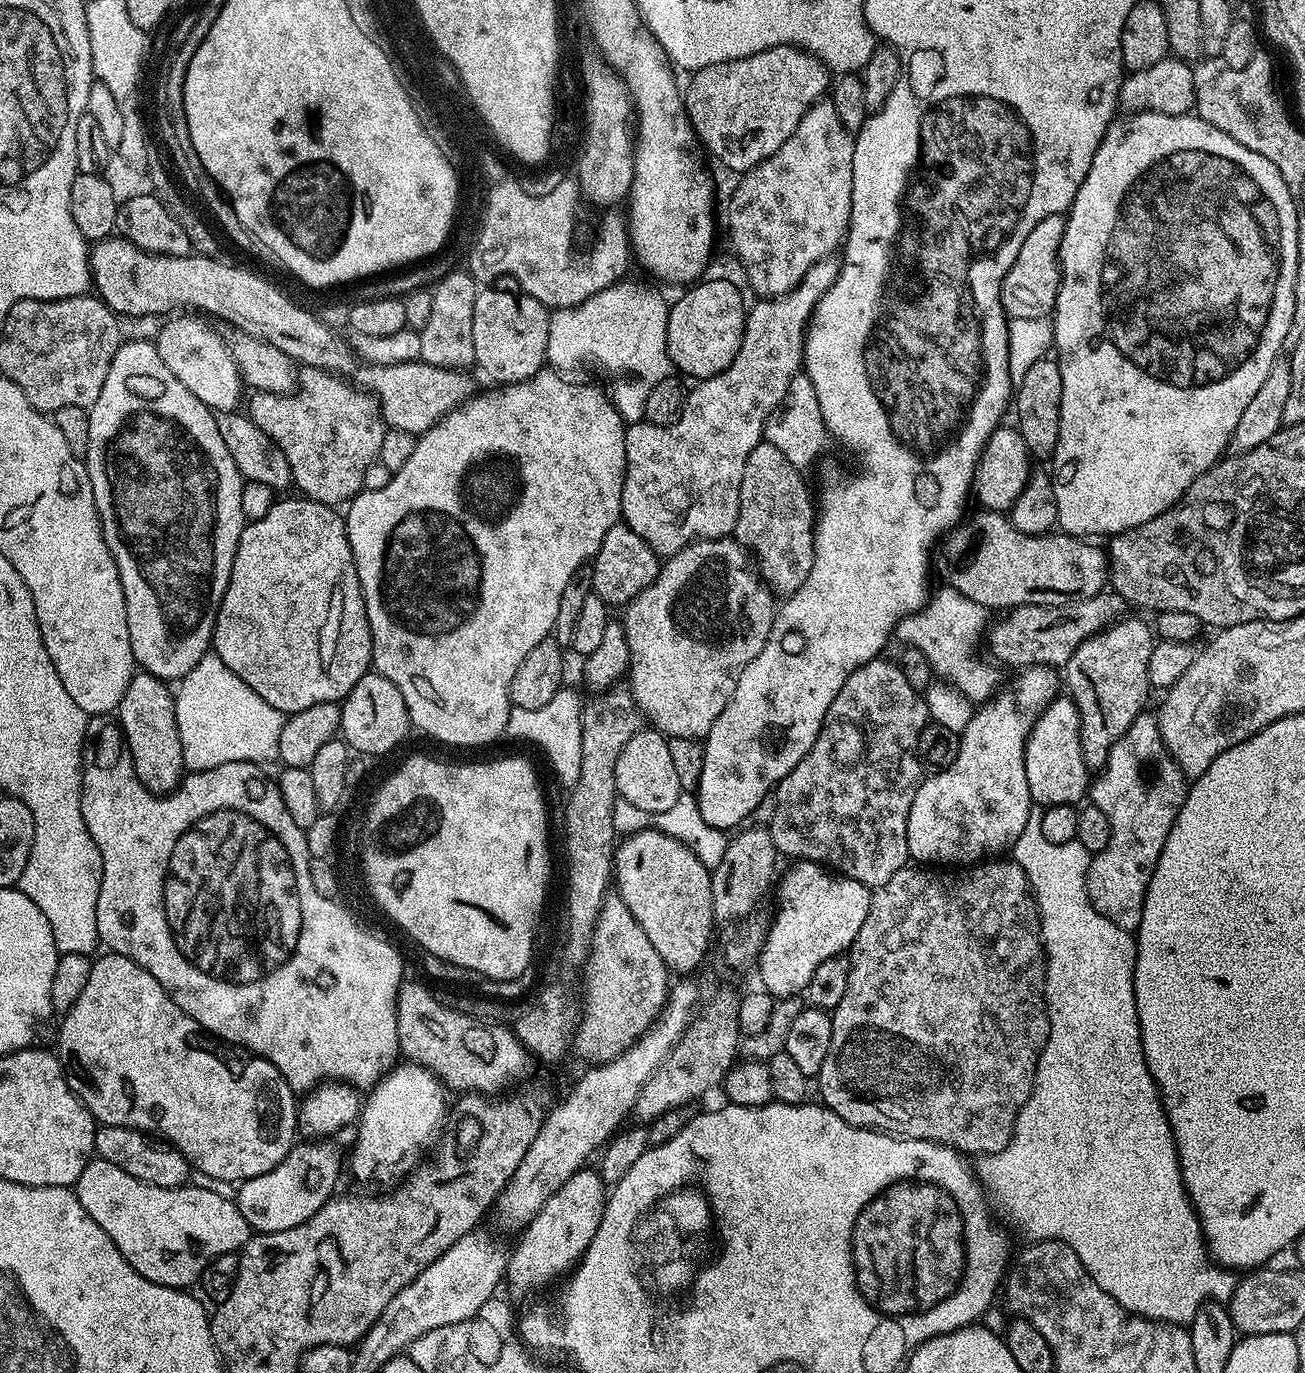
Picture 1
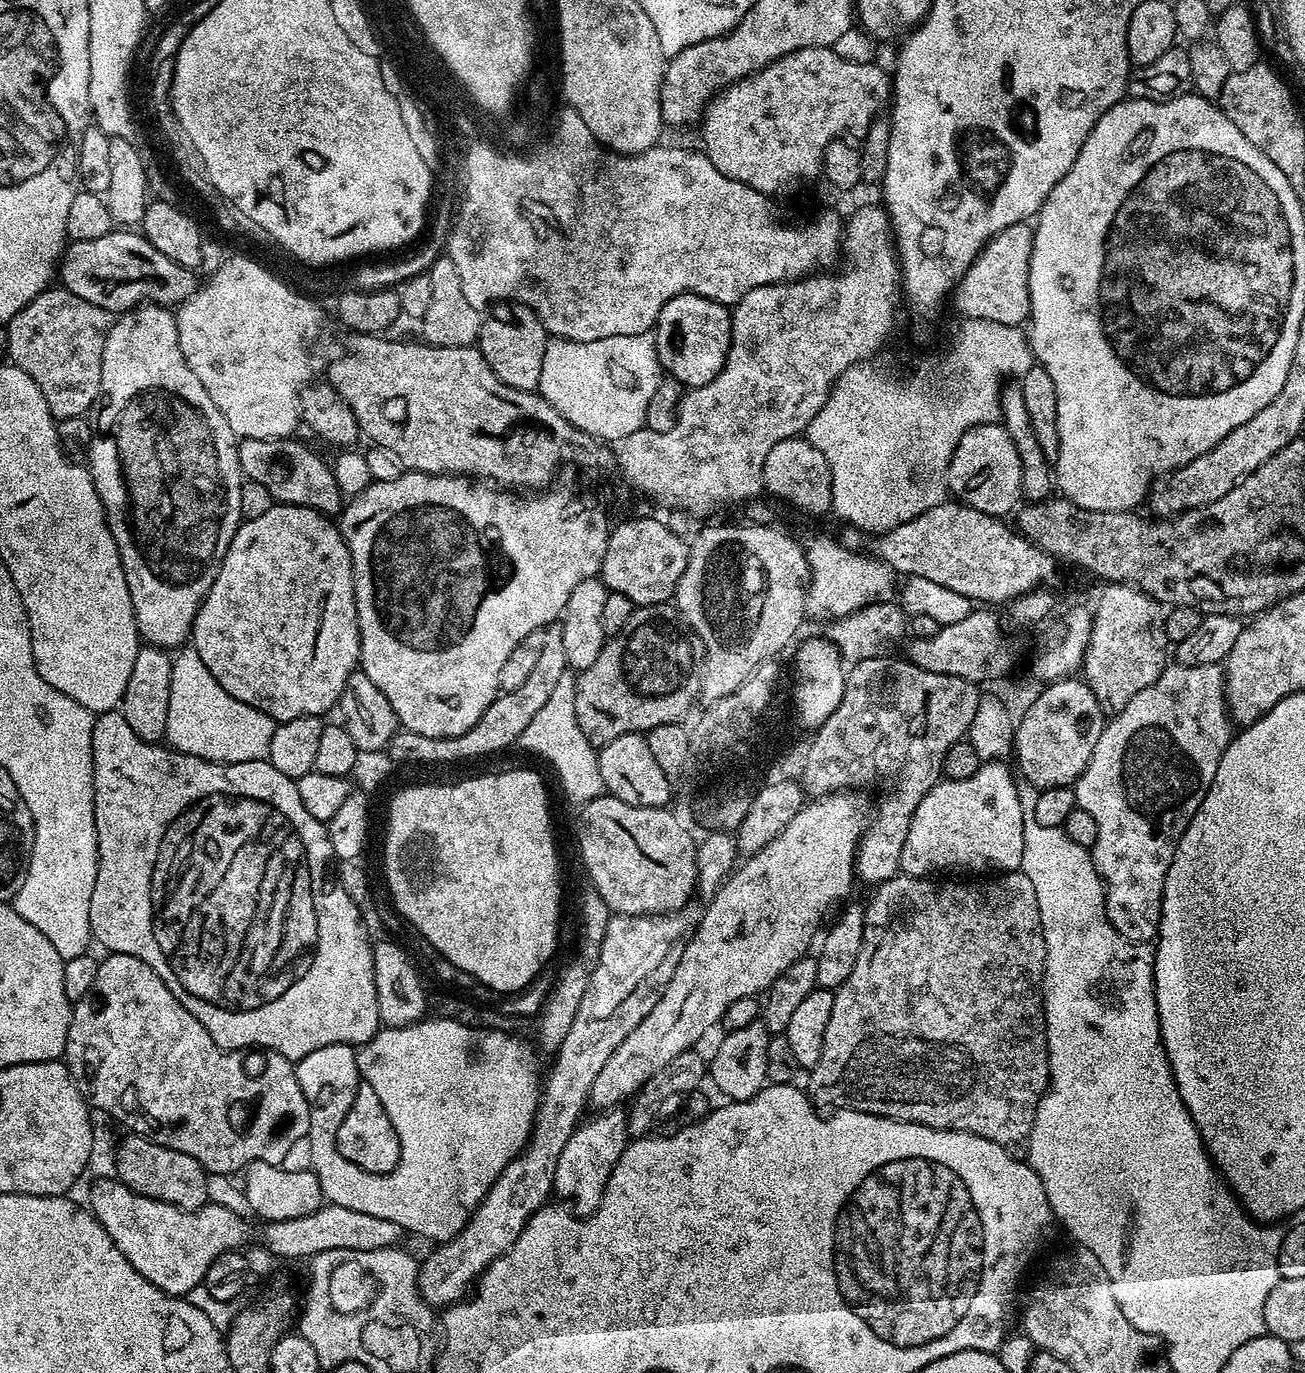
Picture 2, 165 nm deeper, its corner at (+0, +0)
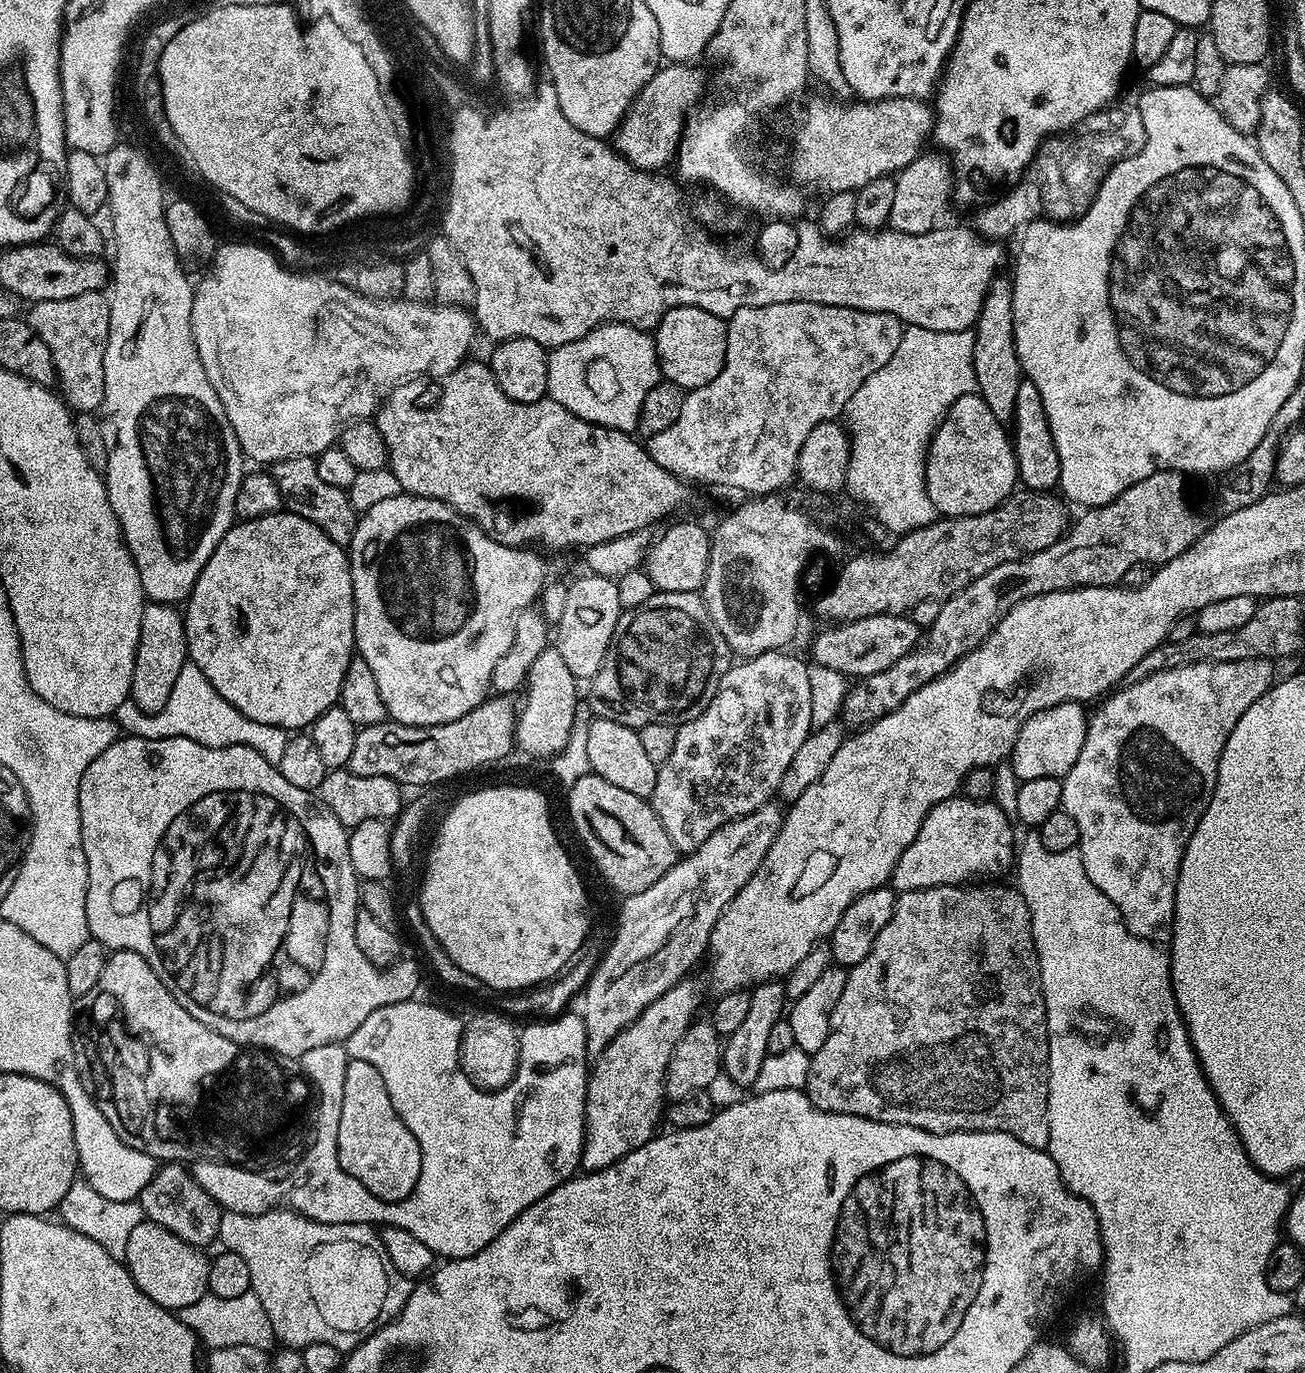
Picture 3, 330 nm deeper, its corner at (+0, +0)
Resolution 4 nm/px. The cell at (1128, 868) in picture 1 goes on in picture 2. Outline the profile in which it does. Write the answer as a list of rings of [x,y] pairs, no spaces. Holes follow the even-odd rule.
[[[1172,662],[1156,682],[1151,682],[1144,690],[1138,690],[1130,702],[1126,703],[1120,713],[1113,715],[1107,721],[1098,738],[1098,746],[1094,746],[1094,754],[1090,754],[1090,762],[1086,770],[1076,781],[1076,807],[1086,810],[1094,822],[1098,822],[1098,838],[1090,849],[1092,861],[1096,864],[1096,873],[1104,881],[1106,899],[1104,913],[1108,915],[1110,926],[1135,944],[1146,944],[1155,941],[1160,930],[1160,915],[1162,914],[1162,890],[1166,882],[1166,870],[1170,870],[1170,862],[1174,858],[1174,850],[1186,830],[1188,820],[1194,818],[1198,806],[1202,806],[1202,798],[1206,798],[1206,790],[1210,790],[1210,782],[1214,782],[1214,773],[1218,771],[1218,762],[1222,762],[1222,754],[1232,741],[1234,725],[1228,715],[1228,704],[1224,701],[1224,669],[1219,664],[1210,666],[1182,666]]]

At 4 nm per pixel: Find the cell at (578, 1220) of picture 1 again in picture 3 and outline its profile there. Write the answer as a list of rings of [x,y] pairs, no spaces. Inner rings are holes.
[[[692,978],[680,980],[666,994],[654,998],[630,1026],[626,1026],[595,1057],[588,1077],[586,1106],[584,1107],[584,1145],[580,1155],[580,1168],[584,1172],[601,1172],[606,1166],[618,1162],[630,1150],[642,1146],[651,1140],[657,1131],[656,1123],[662,1120],[666,1108],[664,1095],[664,1079],[668,1073],[670,1054],[674,1054],[674,1046],[686,1034],[686,1030],[694,1023],[695,1014],[700,1008],[700,992]]]

